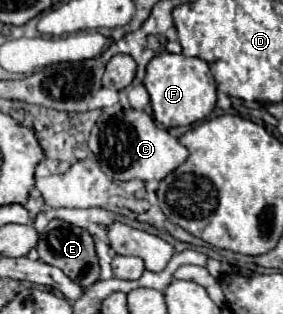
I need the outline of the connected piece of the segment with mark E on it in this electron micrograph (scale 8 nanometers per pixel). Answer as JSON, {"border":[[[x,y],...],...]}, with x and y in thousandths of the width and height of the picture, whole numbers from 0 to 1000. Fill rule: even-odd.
{"border":[[[180,701],[159,720],[159,732],[145,739],[131,803],[152,834],[216,854],[258,898],[286,904],[293,917],[307,917],[350,892],[350,828],[336,809],[336,771],[329,771],[329,752],[293,726],[251,720],[223,701]]]}

